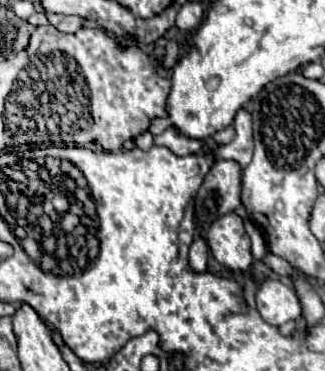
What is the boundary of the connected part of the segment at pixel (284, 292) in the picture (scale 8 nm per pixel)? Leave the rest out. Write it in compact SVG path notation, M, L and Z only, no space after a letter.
M277 278L265 280L255 294L261 318L271 326L283 326L301 316L301 304L295 290Z

